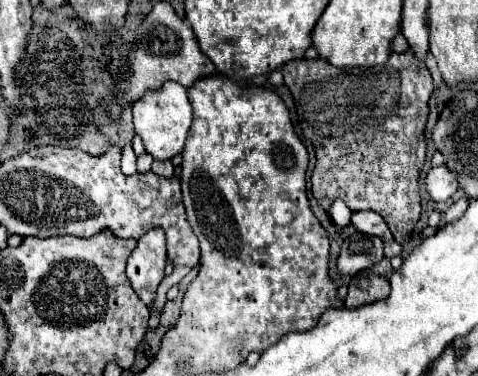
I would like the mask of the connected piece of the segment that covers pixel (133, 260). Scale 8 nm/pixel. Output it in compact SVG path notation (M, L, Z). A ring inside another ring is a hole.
M152 228L140 240L134 252L128 258L126 276L134 288L134 292L150 304L158 284L164 278L166 264L166 240L162 228Z

